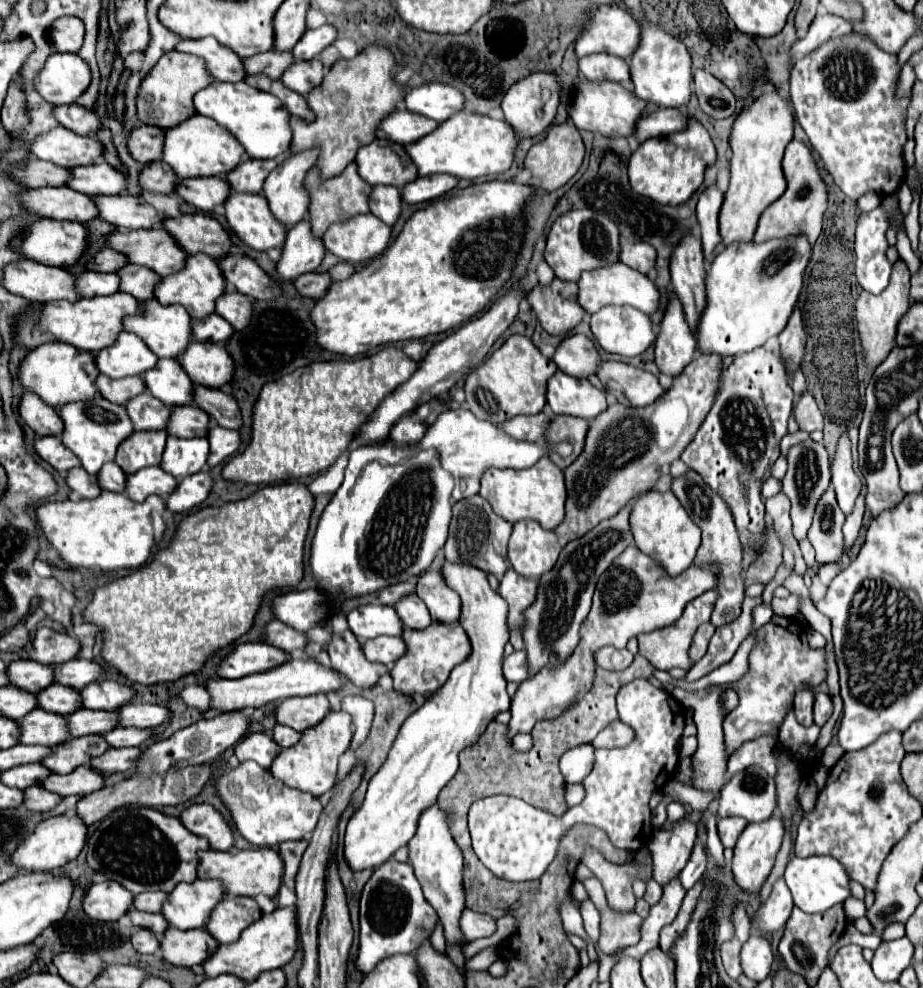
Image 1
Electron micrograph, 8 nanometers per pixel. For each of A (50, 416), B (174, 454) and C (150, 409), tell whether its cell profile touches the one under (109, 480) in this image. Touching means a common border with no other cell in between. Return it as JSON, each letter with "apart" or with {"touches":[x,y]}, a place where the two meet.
{"A":"apart","B":"apart","C":"apart"}

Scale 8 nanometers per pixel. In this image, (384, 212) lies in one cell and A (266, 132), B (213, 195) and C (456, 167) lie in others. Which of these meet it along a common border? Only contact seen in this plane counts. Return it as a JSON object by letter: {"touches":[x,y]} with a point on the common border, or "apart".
{"A":"apart","B":"apart","C":"apart"}

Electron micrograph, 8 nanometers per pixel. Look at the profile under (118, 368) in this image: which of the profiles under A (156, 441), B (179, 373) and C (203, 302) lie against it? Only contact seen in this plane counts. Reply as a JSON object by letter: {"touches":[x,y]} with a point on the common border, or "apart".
{"A":"apart","B":{"touches":[150,369]},"C":"apart"}

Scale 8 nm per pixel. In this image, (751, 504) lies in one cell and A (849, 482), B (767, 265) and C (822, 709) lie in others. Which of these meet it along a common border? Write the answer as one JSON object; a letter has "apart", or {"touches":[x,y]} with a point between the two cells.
{"A":"apart","B":{"touches":[748,351]},"C":"apart"}

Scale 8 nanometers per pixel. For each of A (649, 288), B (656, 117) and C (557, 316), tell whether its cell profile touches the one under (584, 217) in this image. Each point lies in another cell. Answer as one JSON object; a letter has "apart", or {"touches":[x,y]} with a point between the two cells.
{"A":{"touches":[595,268]},"B":"apart","C":{"touches":[565,281]}}

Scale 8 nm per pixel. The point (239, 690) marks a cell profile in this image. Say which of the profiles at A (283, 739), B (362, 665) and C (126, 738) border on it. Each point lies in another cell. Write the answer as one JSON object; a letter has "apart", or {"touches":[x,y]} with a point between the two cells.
{"A":"apart","B":{"touches":[337,672]},"C":"apart"}

